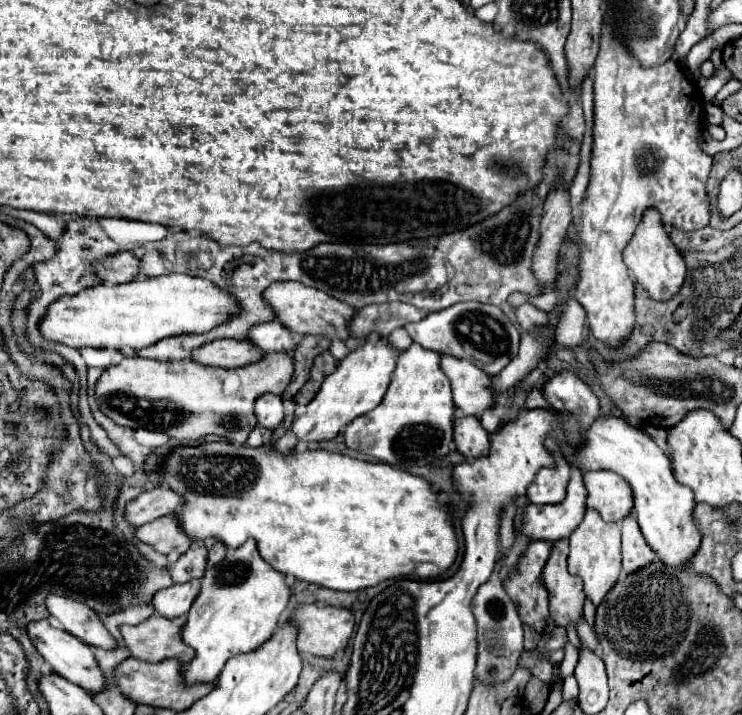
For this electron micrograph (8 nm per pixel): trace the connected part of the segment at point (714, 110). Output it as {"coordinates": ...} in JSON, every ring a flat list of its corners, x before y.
{"coordinates":[[705,105,705,123,707,125,721,125,723,111,717,105]]}

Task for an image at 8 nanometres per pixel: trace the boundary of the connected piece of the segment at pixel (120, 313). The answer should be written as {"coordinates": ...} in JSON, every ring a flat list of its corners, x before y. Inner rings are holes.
{"coordinates":[[191,275,141,277,125,285,95,285,73,297,61,297,47,309,41,333,49,341,67,347,99,347,99,349,143,349,161,339,207,333,231,315,239,315,235,297,207,279]]}

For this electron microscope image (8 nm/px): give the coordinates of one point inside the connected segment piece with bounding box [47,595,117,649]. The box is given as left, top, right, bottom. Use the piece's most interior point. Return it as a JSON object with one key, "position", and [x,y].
{"position":[78,619]}

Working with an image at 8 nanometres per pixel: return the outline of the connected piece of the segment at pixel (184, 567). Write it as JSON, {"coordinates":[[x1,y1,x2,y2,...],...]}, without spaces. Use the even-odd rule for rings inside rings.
{"coordinates":[[203,543,193,545,181,559,167,567,175,583,187,583,189,579,201,579,207,569,207,547]]}

